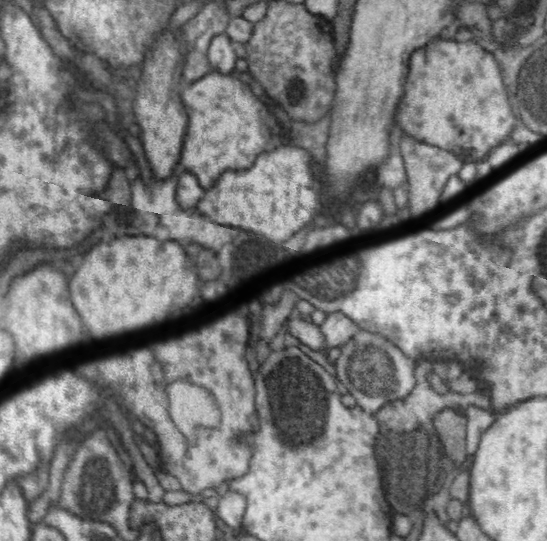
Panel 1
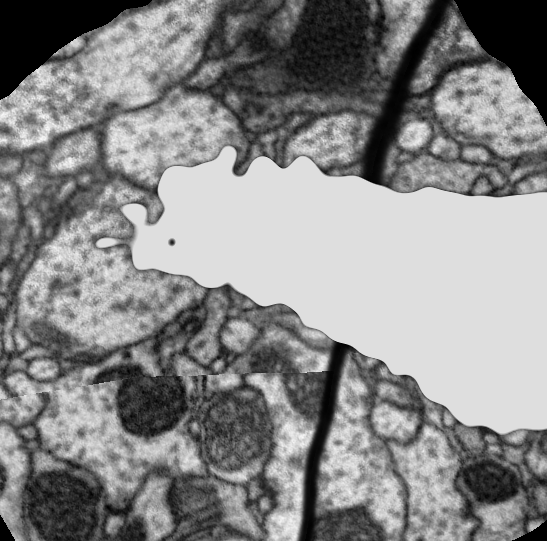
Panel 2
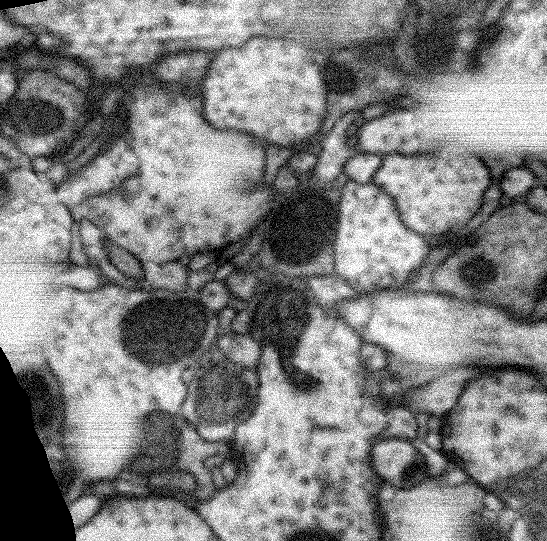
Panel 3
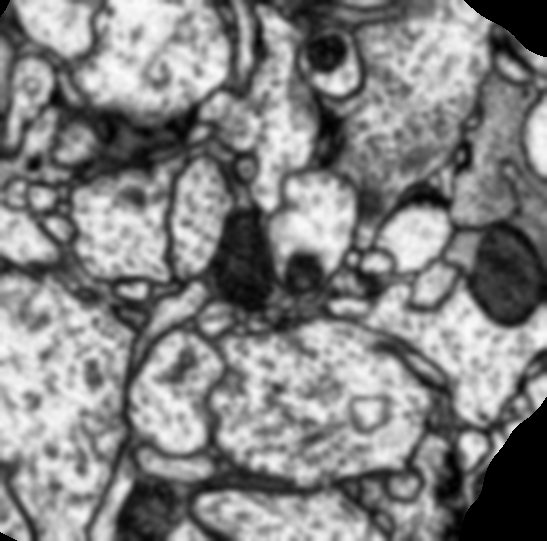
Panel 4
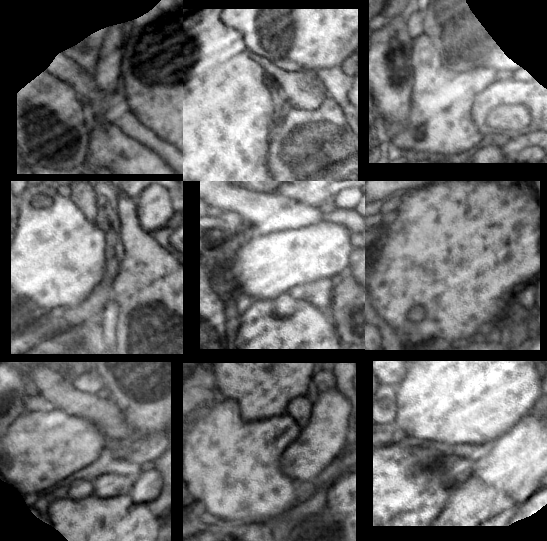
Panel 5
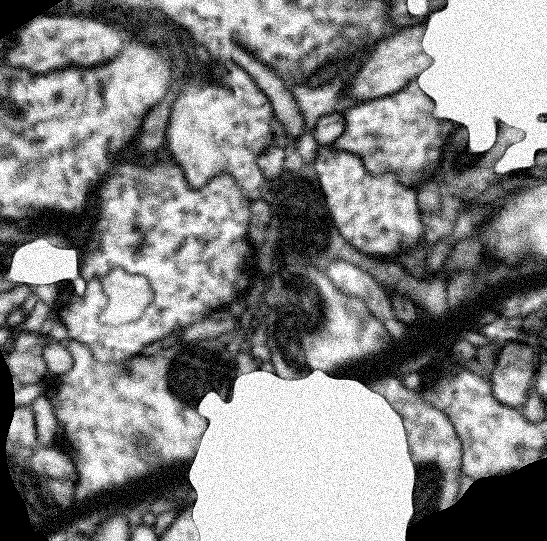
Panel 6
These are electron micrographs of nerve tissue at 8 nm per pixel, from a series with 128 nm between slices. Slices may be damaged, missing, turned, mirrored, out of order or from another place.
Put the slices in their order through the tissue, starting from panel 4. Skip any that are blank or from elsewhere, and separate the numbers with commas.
4, 6, 1, 3, 2, 5

